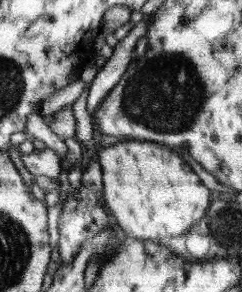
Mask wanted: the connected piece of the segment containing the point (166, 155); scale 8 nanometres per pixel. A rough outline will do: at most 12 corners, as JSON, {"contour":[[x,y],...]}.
{"contour":[[167,147],[101,148],[105,207],[135,240],[184,235],[209,189]]}

